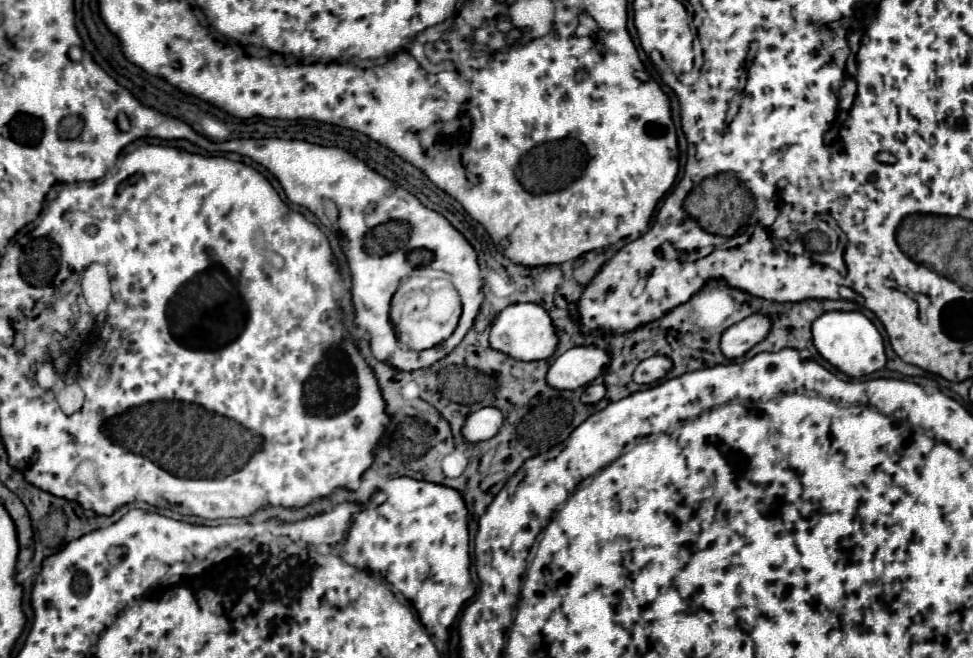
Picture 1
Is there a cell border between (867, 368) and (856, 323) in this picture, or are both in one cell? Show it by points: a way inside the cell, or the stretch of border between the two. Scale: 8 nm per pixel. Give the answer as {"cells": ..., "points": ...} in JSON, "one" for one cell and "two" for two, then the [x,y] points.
{"cells":"one","points":[[859,359]]}

